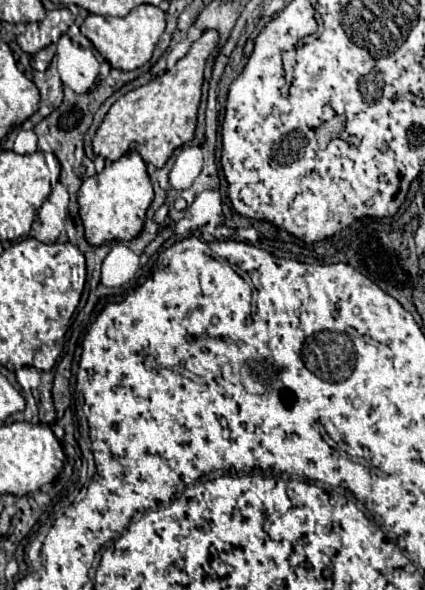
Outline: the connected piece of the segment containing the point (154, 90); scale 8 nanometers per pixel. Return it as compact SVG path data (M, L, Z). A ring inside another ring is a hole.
M204 32L190 48L190 52L176 62L164 76L124 94L108 110L104 122L100 124L96 136L92 138L94 154L108 162L122 158L124 154L136 150L146 164L162 168L172 152L188 144L194 136L196 116L200 106L200 88L204 80L204 64L214 46L218 44L218 32Z

